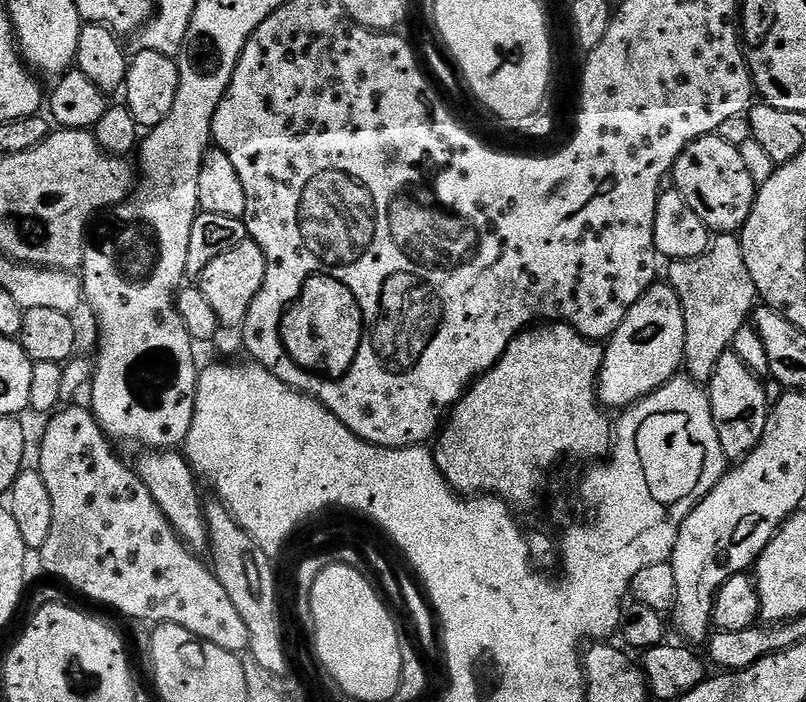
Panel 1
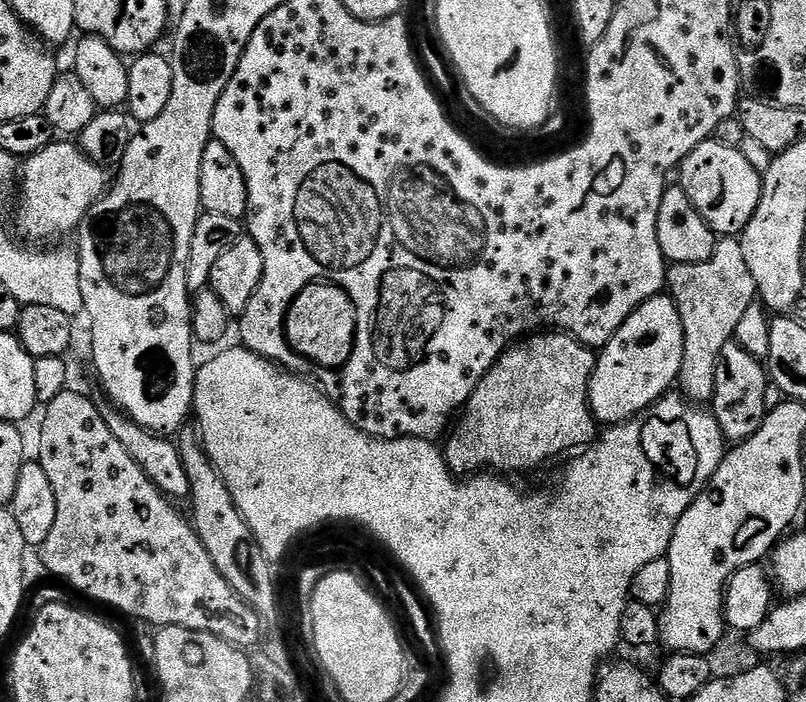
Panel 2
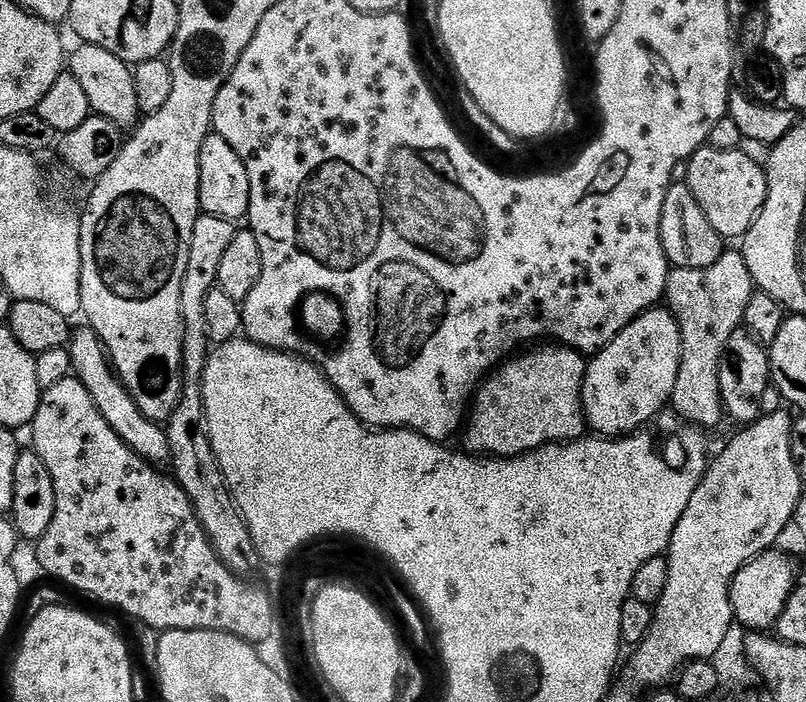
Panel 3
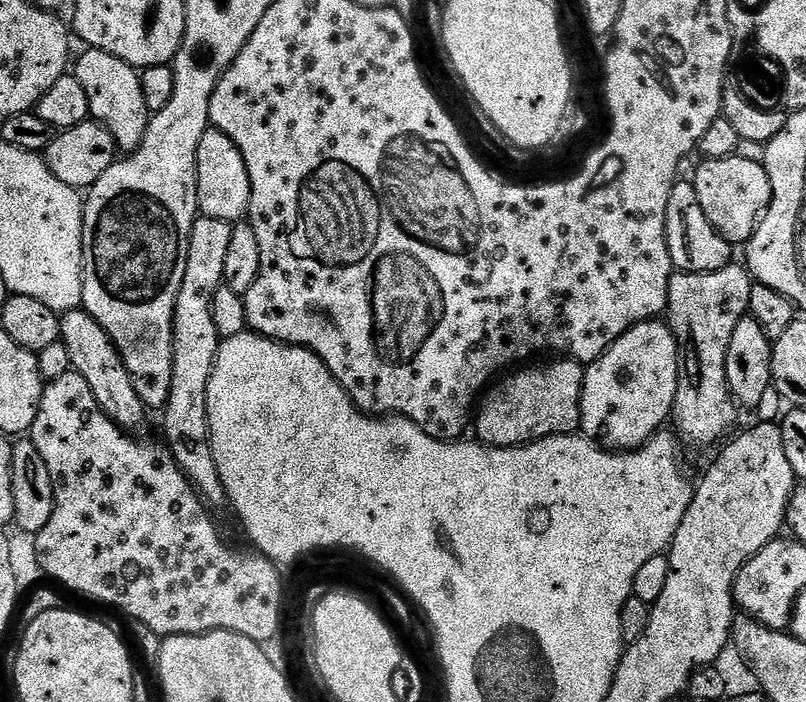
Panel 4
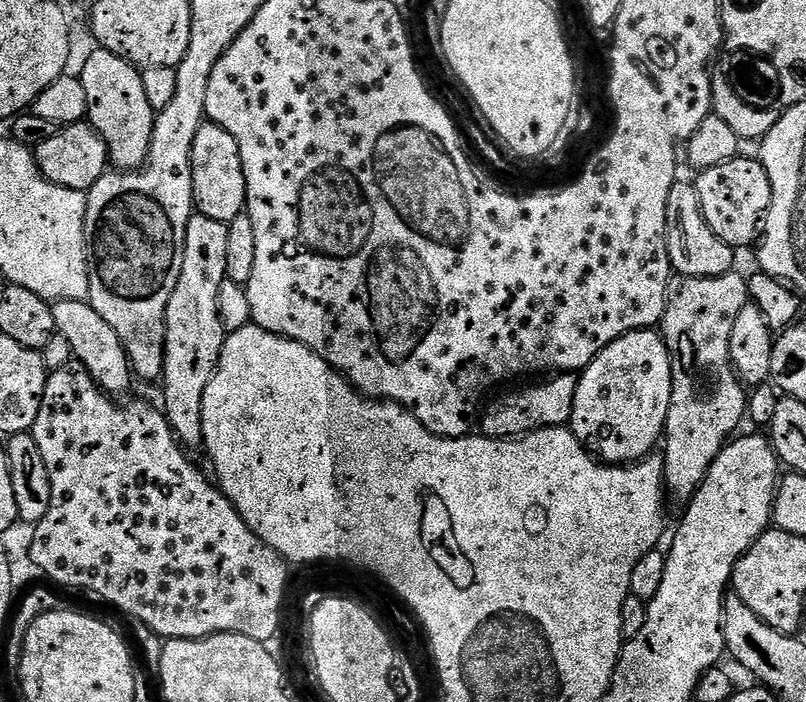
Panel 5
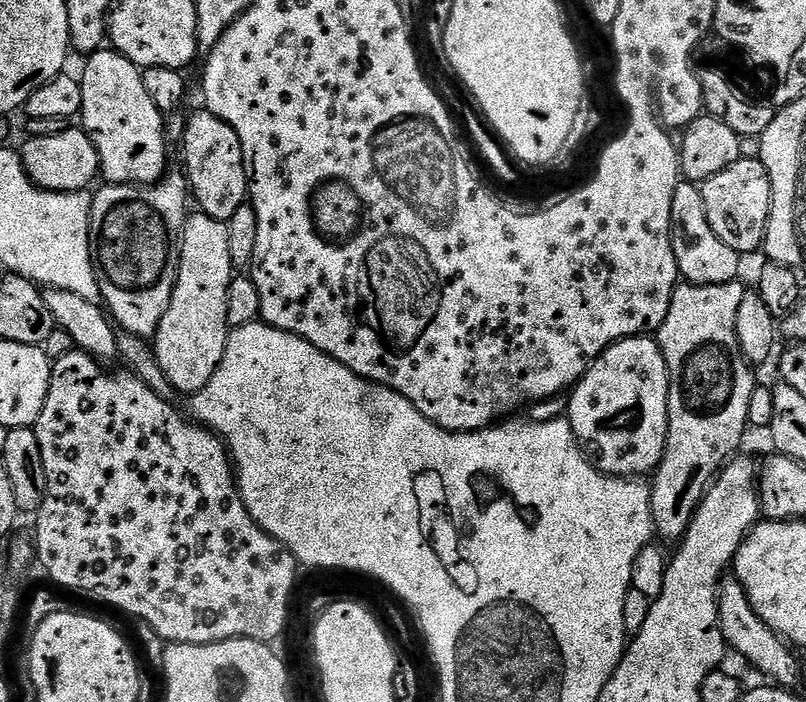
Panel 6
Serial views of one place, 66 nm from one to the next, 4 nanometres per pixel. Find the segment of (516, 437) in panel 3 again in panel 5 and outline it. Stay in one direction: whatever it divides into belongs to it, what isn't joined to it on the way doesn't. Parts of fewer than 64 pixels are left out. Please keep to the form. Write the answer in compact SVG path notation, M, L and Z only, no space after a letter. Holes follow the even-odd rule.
M556 374L551 378L529 383L532 384L529 388L520 388L517 392L512 392L509 396L494 401L492 405L489 403L482 412L482 420L484 416L483 435L497 440L506 440L522 436L525 432L536 432L540 428L565 427L571 421L574 410L576 382L575 375Z

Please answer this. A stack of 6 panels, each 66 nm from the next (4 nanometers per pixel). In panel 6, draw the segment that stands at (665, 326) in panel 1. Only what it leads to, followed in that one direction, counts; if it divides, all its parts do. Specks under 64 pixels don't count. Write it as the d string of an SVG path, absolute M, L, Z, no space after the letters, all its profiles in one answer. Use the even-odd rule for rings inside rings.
M645 334L611 344L571 389L566 419L572 423L585 456L599 472L625 478L655 473L668 437L668 371L659 343Z

